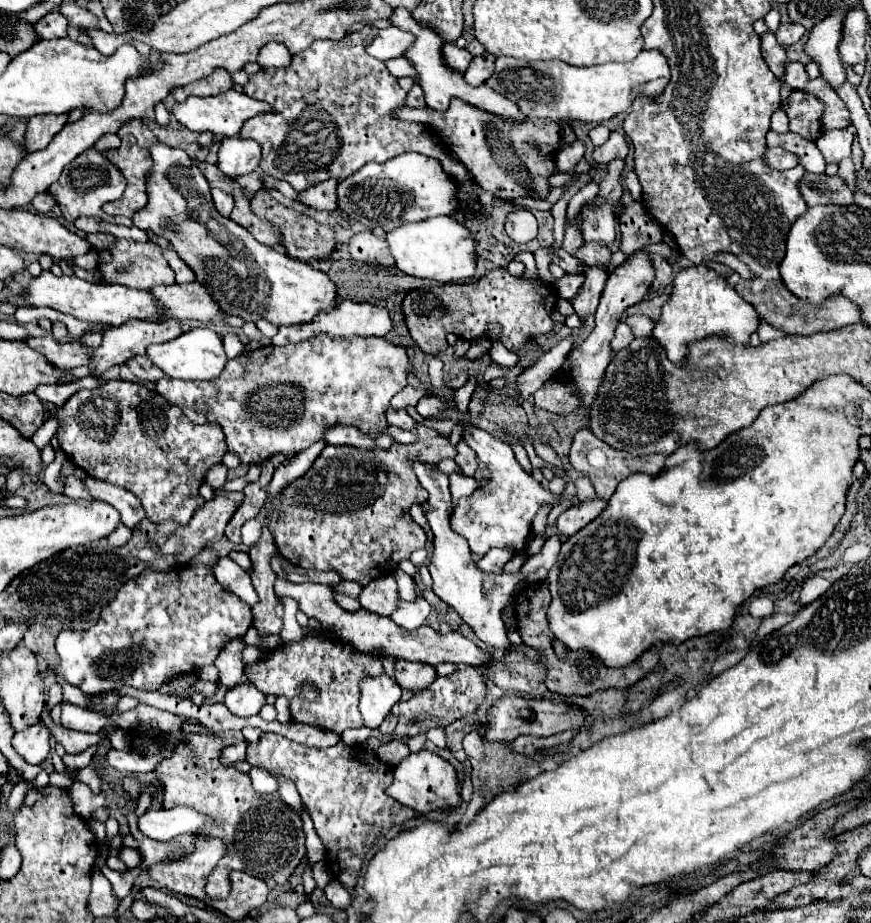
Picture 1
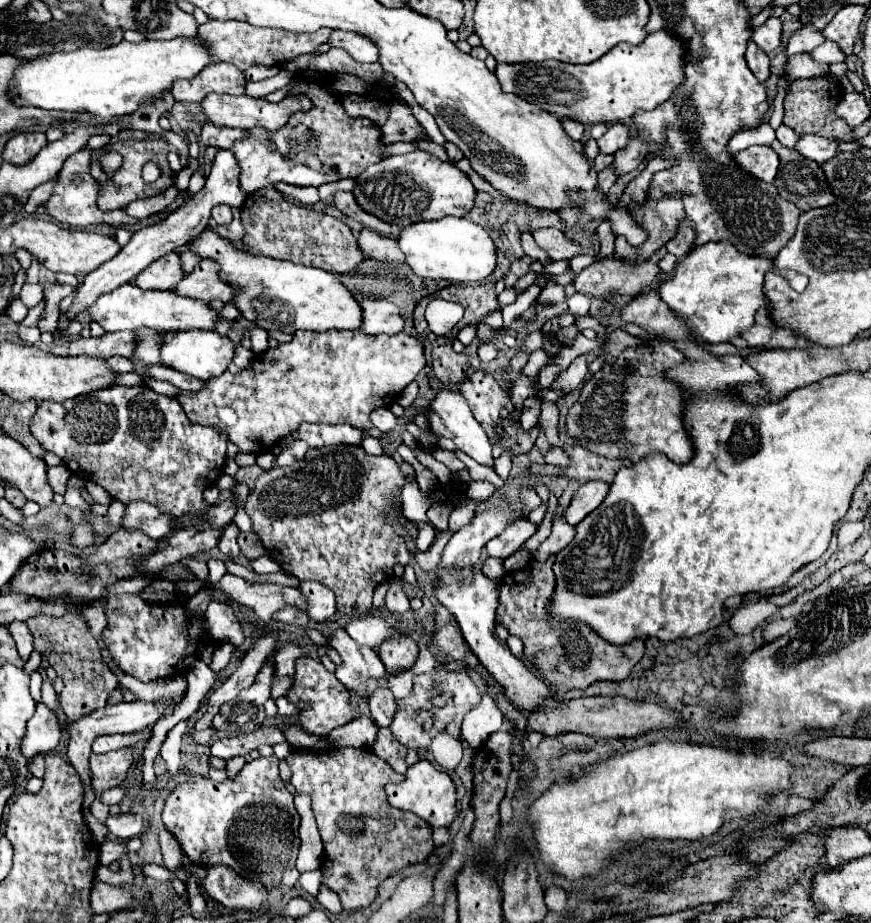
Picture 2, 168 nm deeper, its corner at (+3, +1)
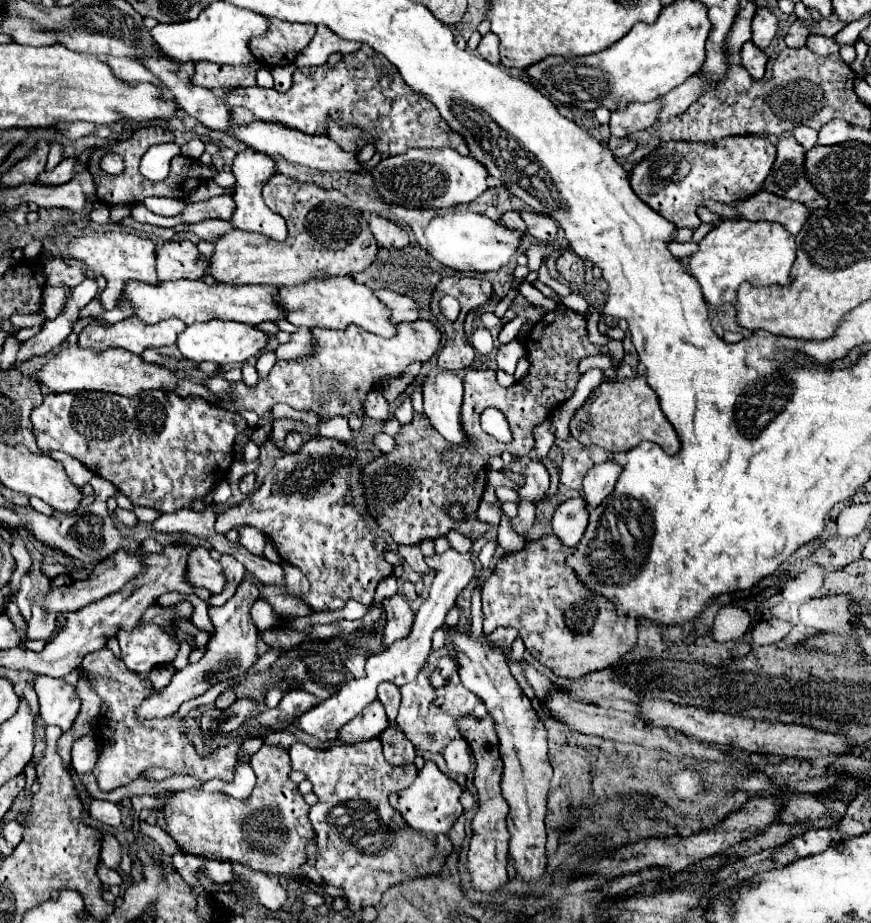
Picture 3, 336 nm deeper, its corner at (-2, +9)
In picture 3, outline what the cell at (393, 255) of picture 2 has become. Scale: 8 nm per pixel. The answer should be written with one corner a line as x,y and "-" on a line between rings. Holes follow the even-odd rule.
372,214
368,218
368,224
370,224
370,232
376,236
378,246
382,248
406,248
410,244
408,232
402,224
386,220
378,214

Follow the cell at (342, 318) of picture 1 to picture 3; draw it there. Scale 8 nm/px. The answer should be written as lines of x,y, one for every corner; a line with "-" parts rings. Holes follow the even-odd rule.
376,290
376,298
390,310
390,322
400,324
400,322
414,322
418,318
418,306
412,298
394,294
390,290

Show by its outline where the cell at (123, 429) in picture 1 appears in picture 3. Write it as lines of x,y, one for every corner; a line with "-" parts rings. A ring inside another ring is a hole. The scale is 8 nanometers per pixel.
144,390
130,398
110,392
66,392
48,394
44,402
32,410
32,426
40,448
74,456
96,476
110,480
134,506
174,512
178,508
190,508
196,500
204,500
208,492
226,478
234,462
234,438
246,430
246,420
236,412
212,408
204,398
180,398
174,392
162,390

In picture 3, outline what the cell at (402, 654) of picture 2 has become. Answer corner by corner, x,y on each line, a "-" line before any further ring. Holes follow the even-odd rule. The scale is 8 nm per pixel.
400,594
386,600
384,610
388,614
388,622
384,626
382,644
392,646
394,642
398,642
398,640
402,640
402,638
406,638
410,634
412,624
414,624
414,612
412,612
408,600
404,596
400,596

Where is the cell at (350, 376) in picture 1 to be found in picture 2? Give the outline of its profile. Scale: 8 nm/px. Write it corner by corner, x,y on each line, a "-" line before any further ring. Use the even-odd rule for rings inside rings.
299,330
293,334
293,340
289,344
279,344
277,348
269,348
267,352
257,354
251,360
251,366
239,376
223,372
223,376
207,380
203,390
199,390
197,394
181,392
177,400
191,422
221,428
225,434
229,434
229,442
239,446
239,452
263,454
271,452
275,442
295,432
295,428
303,422
351,424
361,432
367,432
371,428
369,414
375,408
387,406
391,400
395,400
397,394
401,394
403,388
407,388
407,384
415,380
425,362
427,360
423,354
423,344
405,332
393,336
371,336
361,330

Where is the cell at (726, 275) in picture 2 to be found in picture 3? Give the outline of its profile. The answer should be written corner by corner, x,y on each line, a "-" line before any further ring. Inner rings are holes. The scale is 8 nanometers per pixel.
724,220
700,242
698,252
690,256
688,270
698,280
704,300
712,308
720,308
724,304
736,304
736,292
742,282
750,282
754,286
789,285
792,282
790,272
794,264
794,252
794,236
780,224
766,220

